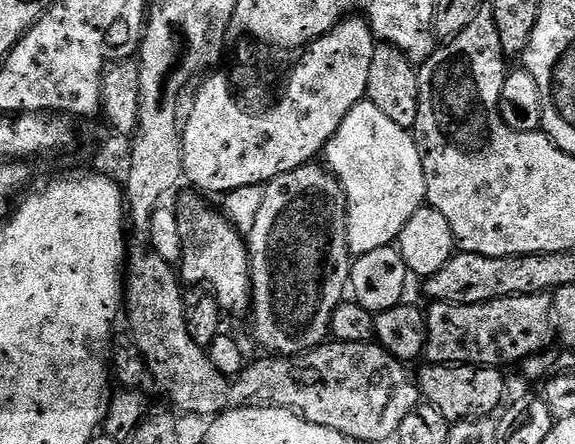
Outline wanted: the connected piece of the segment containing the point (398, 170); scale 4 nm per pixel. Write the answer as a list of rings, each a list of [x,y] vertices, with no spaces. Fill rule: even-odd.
[[[366,99],[358,101],[345,115],[341,127],[337,127],[337,135],[327,144],[325,165],[337,178],[343,189],[343,197],[347,200],[347,245],[355,257],[365,255],[369,251],[386,249],[398,242],[401,231],[418,209],[424,208],[427,199],[425,171],[419,154],[419,144],[408,130],[397,127],[393,119],[377,111],[377,107]]]

